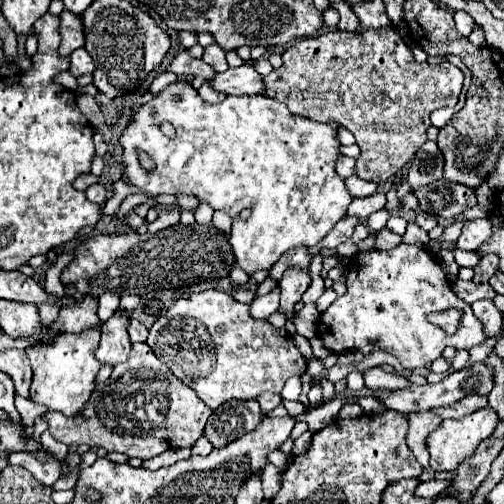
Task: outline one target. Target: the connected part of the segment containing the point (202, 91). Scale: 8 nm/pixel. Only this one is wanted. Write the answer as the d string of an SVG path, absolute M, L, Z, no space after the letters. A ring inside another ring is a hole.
M207 81L199 88L198 90L199 95L202 97L203 100L209 103L219 103L223 101L226 97L224 93L215 91Z

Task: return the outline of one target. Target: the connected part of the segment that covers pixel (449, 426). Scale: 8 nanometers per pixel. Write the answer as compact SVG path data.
M485 407L479 409L463 419L443 419L441 425L429 433L427 437L427 451L431 455L429 465L435 471L455 471L455 467L467 459L467 455L471 455L471 451L475 451L475 447L479 445L479 439L487 439L489 435L493 435L495 425L497 425L499 417L495 415L495 409Z

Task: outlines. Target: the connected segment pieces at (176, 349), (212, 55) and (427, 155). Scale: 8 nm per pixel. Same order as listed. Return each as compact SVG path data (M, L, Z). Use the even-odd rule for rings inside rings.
M215 289L177 299L149 329L147 345L211 409L231 399L255 399L265 391L281 393L289 377L307 371L307 359L293 347L285 329L277 329L265 319L253 319L249 305Z
M213 43L213 45L207 45L207 47L205 47L203 61L205 61L207 65L211 65L217 73L219 73L219 71L227 71L227 69L229 69L229 65L227 65L227 61L225 61L225 51L223 51L217 43Z
M425 141L425 145L415 153L407 179L411 189L419 189L423 183L433 183L443 177L443 155L435 141Z

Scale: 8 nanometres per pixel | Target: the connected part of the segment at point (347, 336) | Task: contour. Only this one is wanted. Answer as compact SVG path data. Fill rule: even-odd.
M401 243L393 251L373 249L373 251L357 253L349 261L347 271L349 271L347 273L347 293L343 297L339 297L327 311L323 311L321 319L319 319L319 335L329 351L345 353L345 351L357 349L363 355L367 355L375 349L381 349L381 351L395 355L405 369L419 369L425 363L431 363L437 357L441 357L445 347L471 349L471 347L485 341L483 325L479 323L479 319L475 319L471 305L467 305L465 301L455 297L441 265L437 263L435 257L431 257L431 253L425 247ZM447 309L459 309L463 313L461 321L459 321L459 329L455 335L447 335L441 327L433 325L427 319L429 313L439 313L439 311L447 311Z

